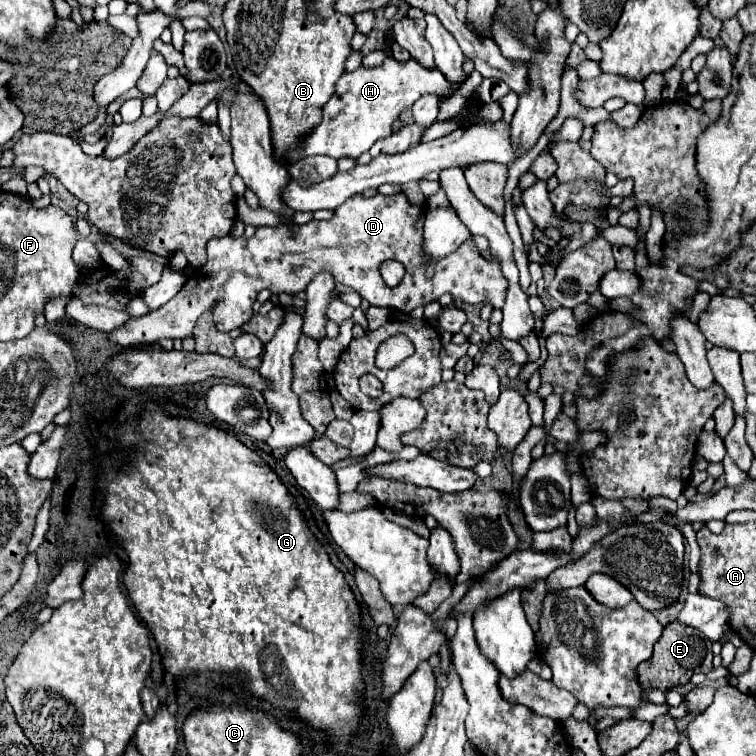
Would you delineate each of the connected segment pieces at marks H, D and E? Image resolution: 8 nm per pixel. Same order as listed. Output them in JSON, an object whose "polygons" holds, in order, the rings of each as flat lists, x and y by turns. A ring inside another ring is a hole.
{"polygons":[[[386,57,384,65,374,67,374,69,364,69,358,67,354,73,344,73,342,75,342,95,334,93,332,99,324,105,324,119,322,123,316,127,316,131,312,131,310,135,304,137,304,141,298,145,298,149,288,153,290,161,298,161,302,157,310,157,310,155,328,155,332,159,340,159,340,157,360,157,362,153,366,153,378,139,390,137,392,135,392,121,400,115,402,109,410,107,418,97,426,95,426,93,438,93,444,95,446,91,452,89,452,83,446,81,446,77,438,71,438,69,424,69,420,67,420,63,416,63,414,59,410,59,408,63,398,63,394,57]],[[404,193,396,195,374,195,374,197,364,197,364,195,352,195,352,199,344,201,334,211,334,217,330,221,310,221,306,225,296,225,296,231,288,231,288,227,278,225,278,227,258,227,256,235,246,239,246,237,220,237,220,239,210,239,208,241,208,263,200,269,204,273,190,273,186,285,182,291,176,293,176,299,170,299,164,307,150,311,144,317,130,319,130,323,114,329,108,333,108,339,112,343,118,343,122,347,136,347,142,343,158,343,162,339,184,339,192,335,192,329,196,325,196,319,212,309,214,313,214,323,220,331,232,331,242,327,250,317,252,317,252,305,256,301,258,291,270,289,272,293,288,293,296,295,306,289,306,285,312,281,314,275,320,271,328,271,334,275,336,283,348,285,354,291,358,291,364,299,370,301,374,307,386,307,402,313,410,313,412,309,436,301,440,295,450,293,452,299,460,299,468,305,484,305,490,303,494,309,502,309,504,299,506,299,506,289,508,289,508,279,504,279,504,273,500,271,500,263,496,263,496,255,490,255,490,259,484,259,478,253,478,247,472,239,466,239,452,255,444,259,430,259,424,253,424,239,422,239,422,225,418,225,418,219,424,223,424,213,422,209,414,207,404,199],[386,259,400,261,406,269,404,279,396,287,388,287,378,271,380,263]],[[670,623,664,627,662,637,654,645,654,655,650,661,640,663,636,667,636,675,640,679,642,689,660,689,668,691,678,685,686,685,694,673,708,673,712,669,712,643,704,635,700,635,692,627,684,627,682,623]]]}

